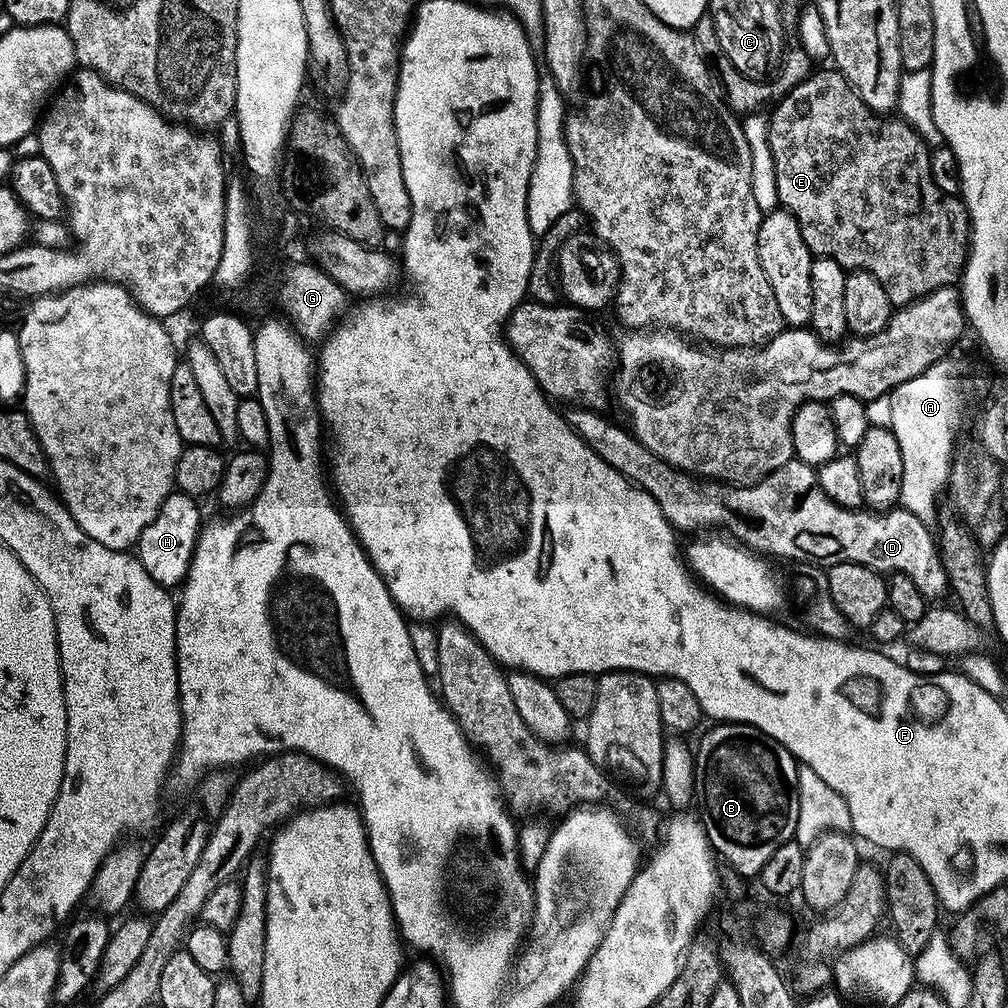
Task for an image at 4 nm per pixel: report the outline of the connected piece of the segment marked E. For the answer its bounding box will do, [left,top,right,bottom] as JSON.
[767,70,970,306]

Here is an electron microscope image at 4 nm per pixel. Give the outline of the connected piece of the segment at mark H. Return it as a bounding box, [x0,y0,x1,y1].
[135,490,202,589]

